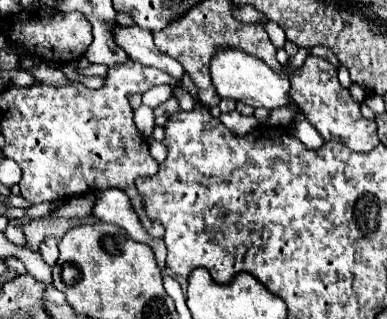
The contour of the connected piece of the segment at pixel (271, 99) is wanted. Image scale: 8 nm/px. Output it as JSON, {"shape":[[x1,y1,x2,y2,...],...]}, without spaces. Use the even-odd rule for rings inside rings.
{"shape":[[220,46,216,50,216,54,210,60,210,74,212,74,212,82,218,90,218,94,222,98,232,98,232,100,242,100,254,108,280,108,290,100,290,80,288,80,288,68,298,68,300,64,304,64,304,60,308,58,310,50,300,48,296,56,292,56,288,60,288,66,284,66,282,74,272,72,264,62,260,62,260,58,254,58,250,54,246,54,240,48,226,48]]}

